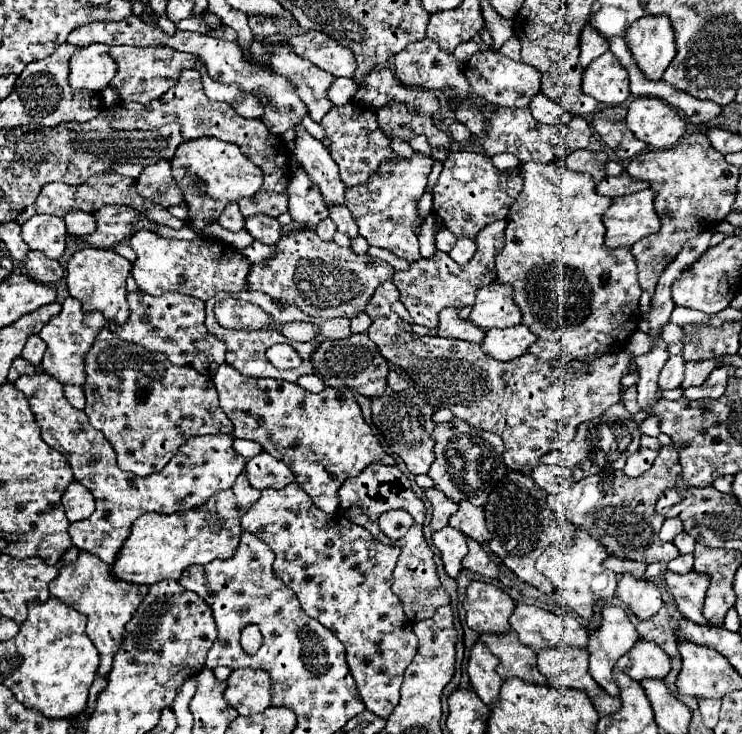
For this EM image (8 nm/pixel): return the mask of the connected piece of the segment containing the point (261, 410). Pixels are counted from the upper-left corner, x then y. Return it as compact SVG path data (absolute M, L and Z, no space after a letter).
M227 363L213 375L223 413L233 423L237 439L257 441L263 451L287 463L299 487L325 513L337 513L337 491L347 477L359 475L371 463L395 465L365 423L359 405L347 387L309 393L297 383L277 379L247 379Z

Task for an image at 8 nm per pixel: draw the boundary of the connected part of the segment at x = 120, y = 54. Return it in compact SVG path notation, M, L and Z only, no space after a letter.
M111 47L111 57L117 61L119 71L111 79L111 87L119 91L119 97L123 101L137 101L137 103L149 103L153 99L159 99L165 91L169 91L181 77L181 71L185 69L197 69L201 65L201 59L187 53L177 53L167 47Z

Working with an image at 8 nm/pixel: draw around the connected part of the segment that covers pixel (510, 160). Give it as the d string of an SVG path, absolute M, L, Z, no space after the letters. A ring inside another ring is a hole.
M495 155L495 157L491 157L491 161L495 163L497 169L513 169L513 167L521 165L521 161L515 155Z

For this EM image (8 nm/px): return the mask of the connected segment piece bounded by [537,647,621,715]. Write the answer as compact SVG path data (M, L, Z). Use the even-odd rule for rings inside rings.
M541 649L537 653L537 667L551 687L585 691L601 715L613 715L621 707L619 697L607 695L589 675L589 653L585 649Z

